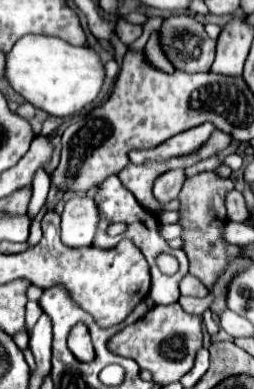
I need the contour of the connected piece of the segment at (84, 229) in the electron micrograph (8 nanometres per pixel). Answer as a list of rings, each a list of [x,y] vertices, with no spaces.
[[[70,199],[64,205],[62,211],[62,223],[60,223],[60,237],[66,247],[86,247],[92,243],[96,223],[98,223],[98,211],[92,203],[88,209],[84,207],[84,199]]]

